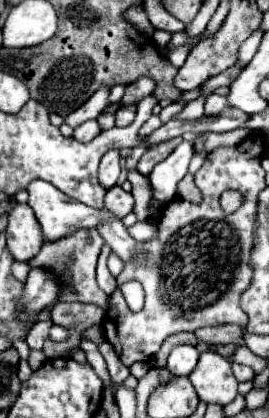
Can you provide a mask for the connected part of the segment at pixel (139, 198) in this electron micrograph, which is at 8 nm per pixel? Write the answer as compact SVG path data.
M128 170L128 180L132 184L132 196L136 200L134 212L138 220L148 220L148 202L152 198L148 176L142 176L138 170Z

